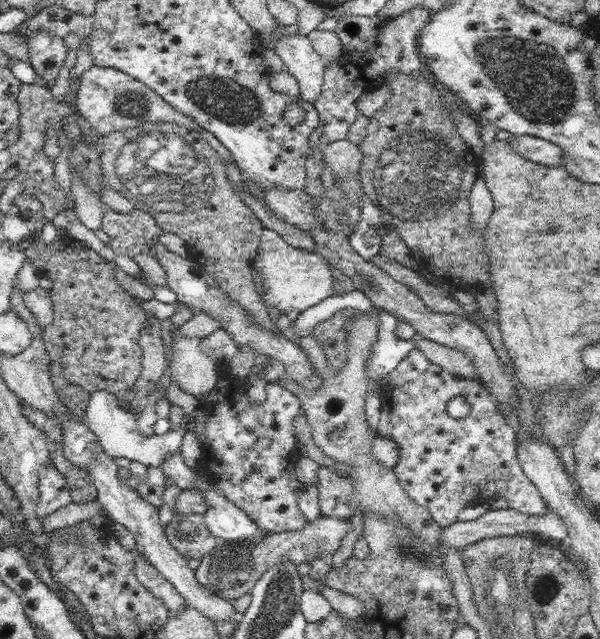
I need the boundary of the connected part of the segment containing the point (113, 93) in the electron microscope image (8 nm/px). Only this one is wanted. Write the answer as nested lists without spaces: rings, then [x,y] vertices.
[[[92,66],[79,79],[80,89],[78,89],[74,101],[75,110],[88,133],[108,134],[124,128],[136,128],[147,122],[173,122],[189,131],[199,132],[208,141],[208,144],[220,154],[222,160],[226,163],[234,162],[230,150],[226,149],[213,133],[198,126],[190,117],[166,103],[160,94],[156,94],[150,87],[133,79],[130,75],[115,68]]]

